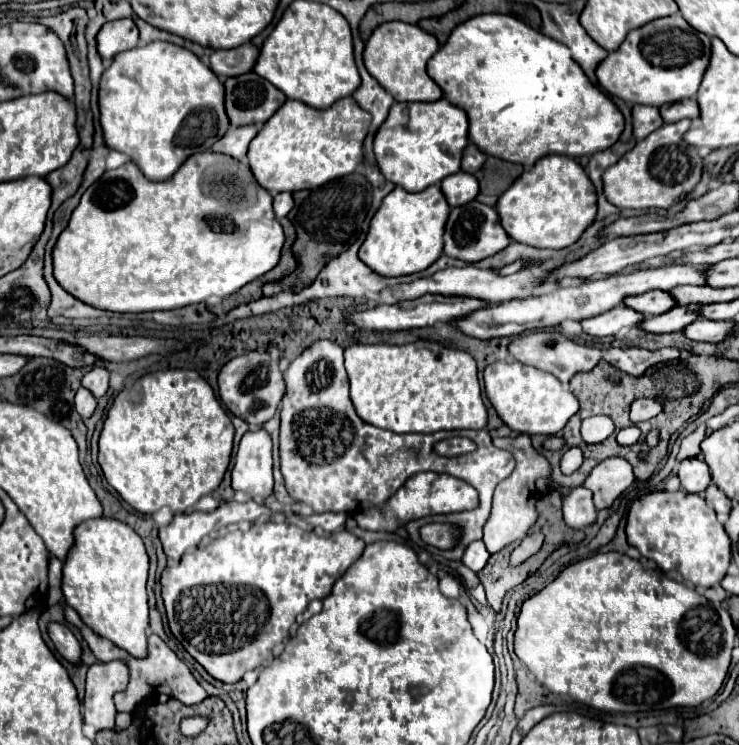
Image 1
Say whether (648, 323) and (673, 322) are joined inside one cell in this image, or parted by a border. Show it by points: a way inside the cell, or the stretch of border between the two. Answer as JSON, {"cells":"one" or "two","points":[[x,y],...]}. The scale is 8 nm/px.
{"cells":"one","points":[[661,323]]}

